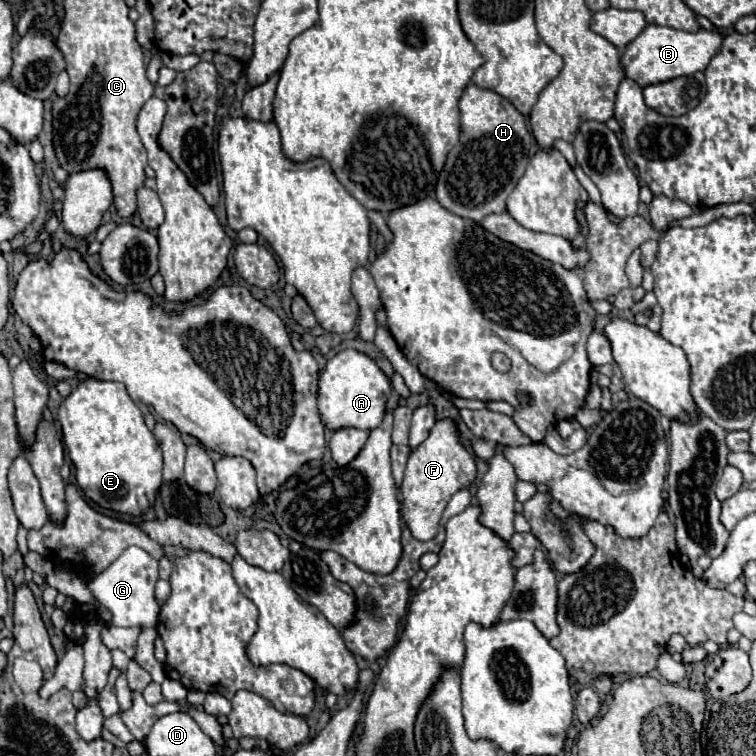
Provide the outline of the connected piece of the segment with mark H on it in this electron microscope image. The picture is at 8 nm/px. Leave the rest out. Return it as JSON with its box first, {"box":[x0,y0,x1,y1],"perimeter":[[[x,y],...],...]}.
{"box":[437,83,533,221],"perimeter":[[[469,83],[459,99],[461,137],[451,149],[447,163],[437,179],[437,201],[451,213],[481,221],[491,213],[503,213],[505,201],[525,173],[529,149],[533,143],[525,117],[513,103],[491,89]]]}

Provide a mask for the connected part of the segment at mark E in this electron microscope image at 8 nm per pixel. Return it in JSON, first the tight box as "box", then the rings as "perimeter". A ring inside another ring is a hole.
{"box":[57,377,163,515],"perimeter":[[[93,377],[81,381],[71,391],[71,395],[61,403],[57,411],[57,419],[61,423],[63,441],[69,449],[69,457],[77,467],[77,475],[75,475],[77,485],[83,489],[83,493],[89,499],[93,499],[101,507],[119,513],[131,513],[131,515],[141,513],[141,503],[139,503],[141,497],[145,497],[149,503],[155,501],[157,491],[161,487],[161,469],[163,469],[159,443],[155,441],[153,433],[147,429],[141,409],[131,401],[123,383],[99,381]]]}

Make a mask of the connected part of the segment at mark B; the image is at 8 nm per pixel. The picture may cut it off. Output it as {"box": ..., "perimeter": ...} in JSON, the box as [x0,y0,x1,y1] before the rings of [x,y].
{"box":[621,25,725,87],"perimeter":[[[647,25],[643,33],[625,47],[621,63],[625,75],[635,79],[641,87],[645,87],[649,83],[661,83],[683,75],[693,75],[695,71],[705,71],[711,57],[719,53],[723,39],[725,35],[719,31],[699,29],[695,33],[689,33],[689,31],[677,31],[661,25]]]}

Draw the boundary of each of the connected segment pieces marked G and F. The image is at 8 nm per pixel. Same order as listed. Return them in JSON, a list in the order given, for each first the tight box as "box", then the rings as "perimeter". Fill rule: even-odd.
[{"box":[85,547,159,627],"perimeter":[[[127,547],[121,557],[109,565],[103,573],[89,579],[85,585],[91,589],[95,599],[113,613],[113,625],[117,627],[155,627],[159,621],[159,605],[155,601],[155,583],[159,561],[153,559],[141,547]]]},{"box":[401,419,475,541],"perimeter":[[[439,419],[433,425],[429,437],[417,449],[411,451],[405,467],[405,479],[401,485],[401,515],[405,525],[411,529],[413,537],[419,541],[433,539],[449,499],[455,495],[455,491],[469,487],[475,481],[475,477],[475,457],[461,443],[457,423],[453,419]]]}]

